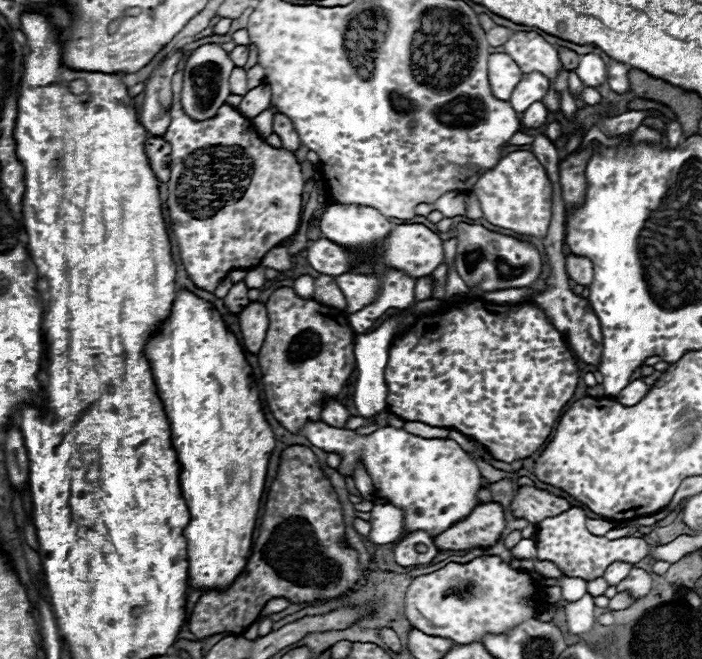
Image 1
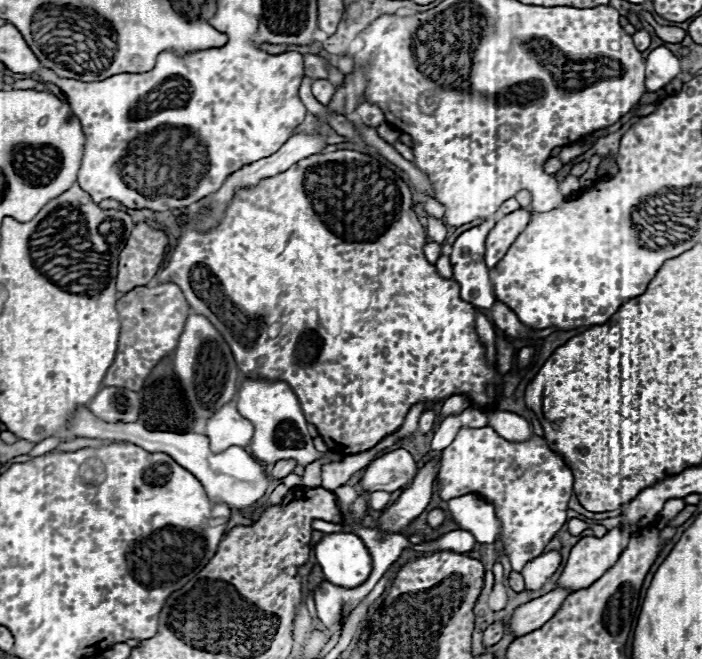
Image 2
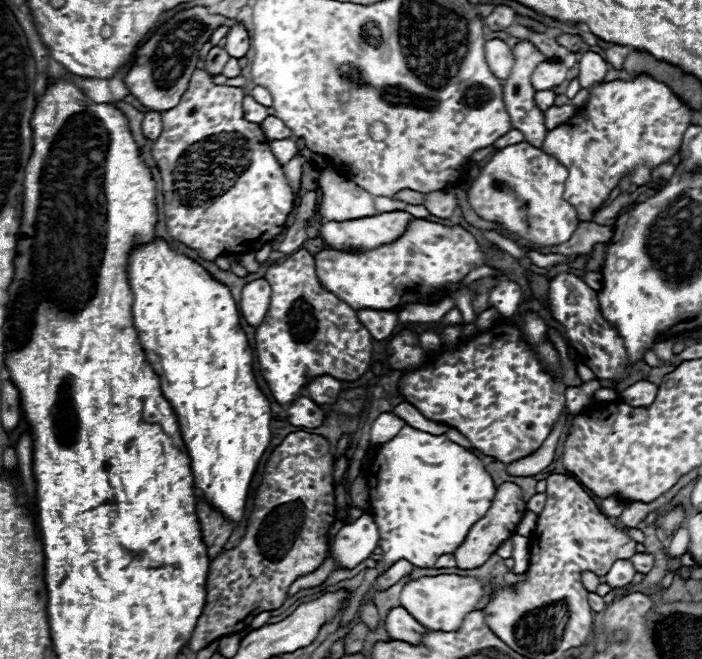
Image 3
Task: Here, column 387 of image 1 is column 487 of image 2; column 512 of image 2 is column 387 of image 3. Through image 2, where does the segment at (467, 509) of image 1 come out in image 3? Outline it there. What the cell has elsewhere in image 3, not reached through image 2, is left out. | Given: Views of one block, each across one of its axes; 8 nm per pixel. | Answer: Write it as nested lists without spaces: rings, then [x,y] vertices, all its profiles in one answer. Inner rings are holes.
[[[404,426],[390,442],[378,448],[371,468],[375,478],[370,478],[370,508],[374,522],[378,524],[378,548],[382,550],[382,560],[378,568],[367,569],[364,582],[354,592],[346,612],[342,614],[340,626],[346,626],[356,616],[358,607],[370,590],[374,578],[386,572],[398,560],[408,560],[418,568],[434,568],[434,562],[442,554],[454,554],[456,548],[466,540],[470,528],[488,512],[496,494],[496,484],[492,476],[486,472],[480,458],[476,458],[466,448],[450,442],[444,434],[434,436],[412,426]]]

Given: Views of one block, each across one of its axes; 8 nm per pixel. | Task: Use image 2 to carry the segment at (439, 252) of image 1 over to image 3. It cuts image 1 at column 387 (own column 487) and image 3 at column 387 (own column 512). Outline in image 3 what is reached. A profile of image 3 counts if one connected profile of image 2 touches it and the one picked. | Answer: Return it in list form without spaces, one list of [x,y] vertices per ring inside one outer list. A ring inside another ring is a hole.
[[[404,210],[382,212],[376,216],[366,216],[358,220],[344,222],[324,222],[320,228],[320,236],[328,246],[338,250],[366,250],[376,248],[378,244],[386,244],[396,240],[406,230],[410,214]]]

